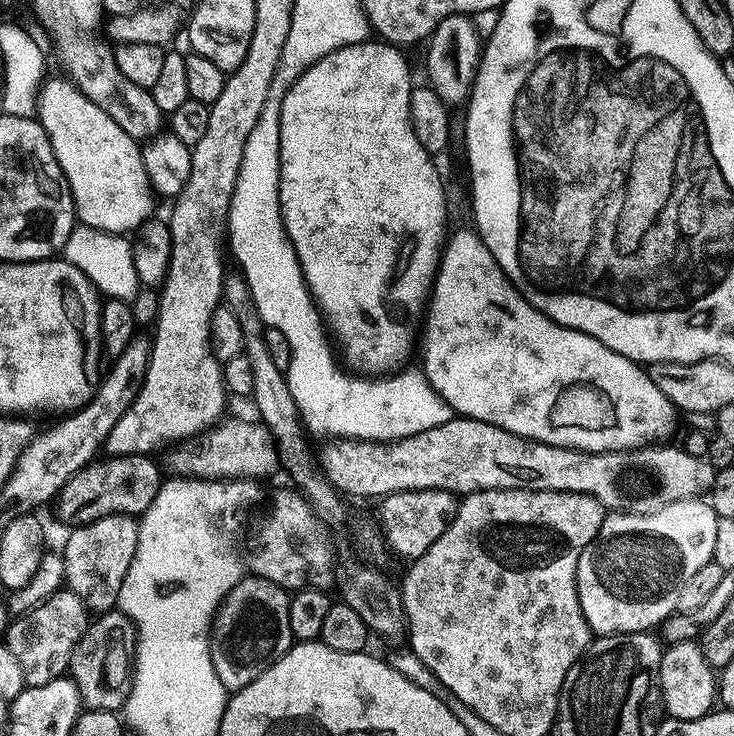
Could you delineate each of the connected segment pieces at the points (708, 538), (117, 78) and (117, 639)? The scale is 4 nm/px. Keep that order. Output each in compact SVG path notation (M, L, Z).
M704 498L669 500L653 512L620 510L605 515L596 537L585 546L578 558L576 589L582 614L589 629L596 634L631 634L648 632L664 623L676 611L678 590L702 566L712 563L714 530L718 519Z
M60 44L56 48L56 56L64 63L64 68L77 88L95 102L126 134L130 134L137 142L145 141L161 131L162 114L158 106L154 106L154 98L149 89L134 86L126 74L118 68L113 45L108 44Z
M119 610L99 613L84 629L68 659L67 675L85 709L114 713L123 709L132 688L135 642L136 629L128 615Z

